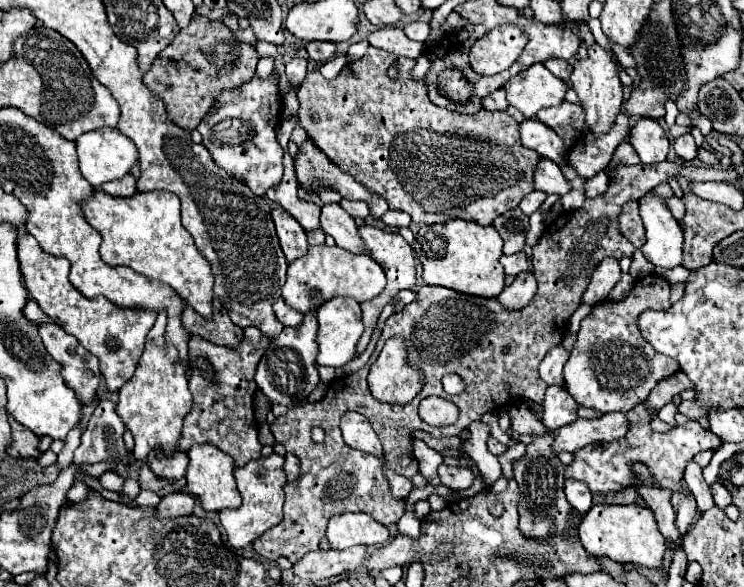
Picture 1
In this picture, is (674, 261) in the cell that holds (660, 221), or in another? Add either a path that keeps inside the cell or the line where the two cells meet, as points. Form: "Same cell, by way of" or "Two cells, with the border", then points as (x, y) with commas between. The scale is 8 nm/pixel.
Same cell, by way of (670, 241)

